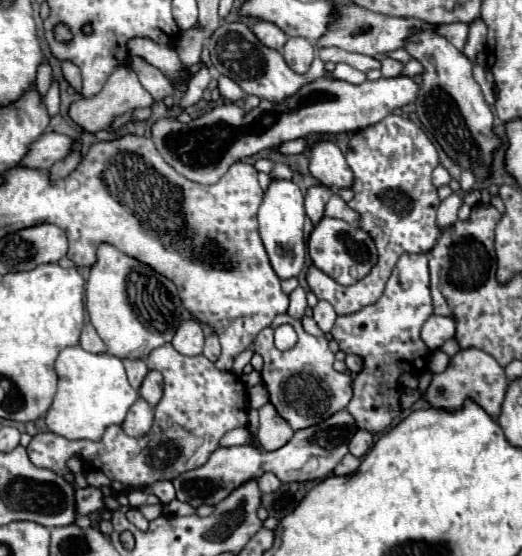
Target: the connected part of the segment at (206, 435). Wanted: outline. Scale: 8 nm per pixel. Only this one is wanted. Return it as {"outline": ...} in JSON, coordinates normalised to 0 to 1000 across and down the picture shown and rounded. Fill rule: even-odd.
{"outline":[[[318,617],[287,635],[280,656],[284,664],[299,664],[314,674],[314,710],[295,732],[295,768],[280,786],[257,790],[226,764],[207,768],[192,793],[134,793],[96,775],[73,779],[50,804],[57,829],[69,840],[100,844],[107,854],[142,872],[142,854],[126,836],[126,829],[142,818],[165,840],[176,836],[180,844],[203,851],[215,865],[230,865],[245,876],[280,876],[391,836],[421,804],[421,790],[433,775],[475,764],[475,714],[467,689],[448,671],[414,664],[391,638],[352,642]]]}

